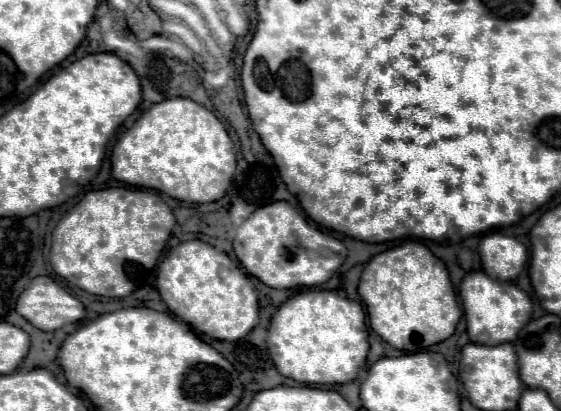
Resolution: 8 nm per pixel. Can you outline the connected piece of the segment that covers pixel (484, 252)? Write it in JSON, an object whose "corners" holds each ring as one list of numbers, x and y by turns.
{"corners":[[498,232,488,234,482,240,482,246,478,246,478,252,484,272,500,282,516,280,528,260,528,252,522,242]]}

